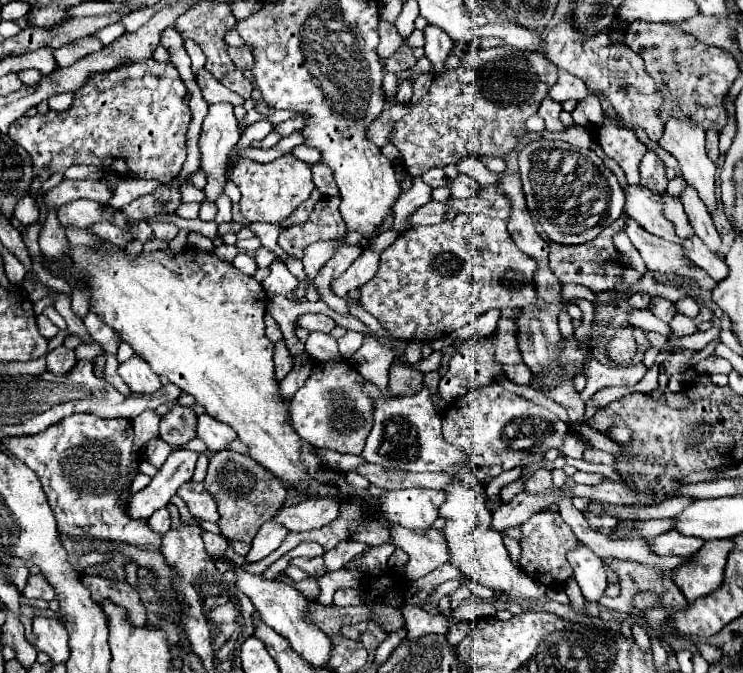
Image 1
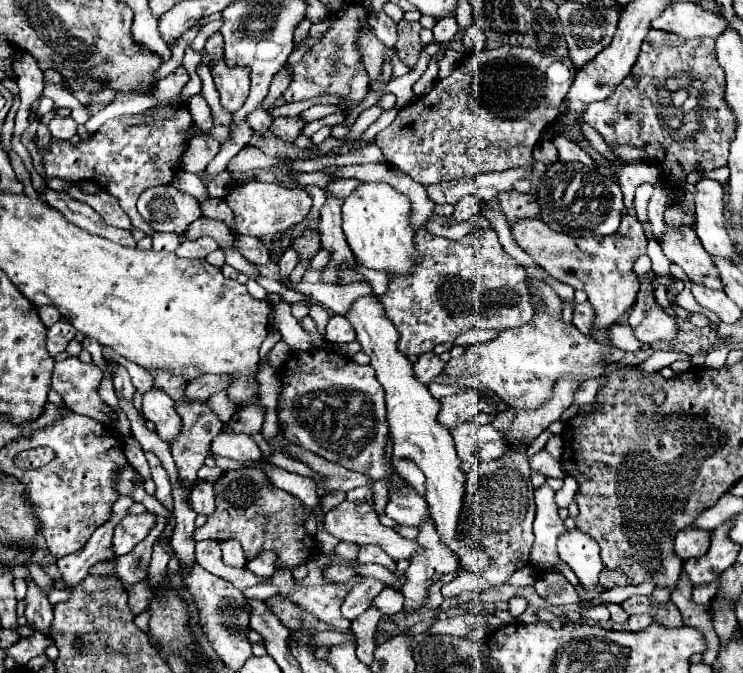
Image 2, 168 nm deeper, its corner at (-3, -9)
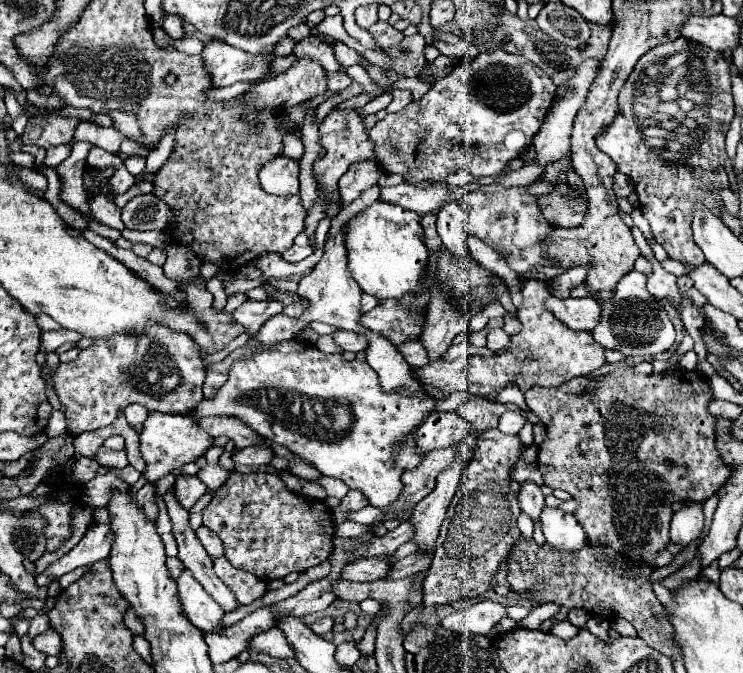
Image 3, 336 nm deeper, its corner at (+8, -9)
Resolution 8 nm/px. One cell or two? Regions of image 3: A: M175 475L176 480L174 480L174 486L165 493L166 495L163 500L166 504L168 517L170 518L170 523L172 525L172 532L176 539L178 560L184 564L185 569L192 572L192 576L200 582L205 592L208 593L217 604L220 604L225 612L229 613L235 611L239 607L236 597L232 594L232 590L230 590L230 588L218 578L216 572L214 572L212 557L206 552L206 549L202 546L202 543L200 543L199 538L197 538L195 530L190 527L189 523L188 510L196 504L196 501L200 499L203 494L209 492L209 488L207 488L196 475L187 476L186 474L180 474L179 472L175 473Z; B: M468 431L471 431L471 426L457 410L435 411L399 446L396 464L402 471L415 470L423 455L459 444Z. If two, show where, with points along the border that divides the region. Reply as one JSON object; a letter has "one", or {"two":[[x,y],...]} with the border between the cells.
{"A":{"two":[[171,488],[173,497],[187,511]]},"B":{"two":[[416,430],[415,448],[422,455]]}}

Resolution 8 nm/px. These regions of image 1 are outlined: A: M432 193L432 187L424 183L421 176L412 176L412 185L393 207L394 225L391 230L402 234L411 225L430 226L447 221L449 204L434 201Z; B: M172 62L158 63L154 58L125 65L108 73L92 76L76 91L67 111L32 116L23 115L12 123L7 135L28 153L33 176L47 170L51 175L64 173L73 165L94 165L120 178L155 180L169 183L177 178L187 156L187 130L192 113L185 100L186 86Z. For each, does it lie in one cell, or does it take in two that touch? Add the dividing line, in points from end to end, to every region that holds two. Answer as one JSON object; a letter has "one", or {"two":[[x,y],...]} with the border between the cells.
{"A":{"two":[[432,200],[430,199],[409,217],[408,221],[411,224]]},"B":"one"}

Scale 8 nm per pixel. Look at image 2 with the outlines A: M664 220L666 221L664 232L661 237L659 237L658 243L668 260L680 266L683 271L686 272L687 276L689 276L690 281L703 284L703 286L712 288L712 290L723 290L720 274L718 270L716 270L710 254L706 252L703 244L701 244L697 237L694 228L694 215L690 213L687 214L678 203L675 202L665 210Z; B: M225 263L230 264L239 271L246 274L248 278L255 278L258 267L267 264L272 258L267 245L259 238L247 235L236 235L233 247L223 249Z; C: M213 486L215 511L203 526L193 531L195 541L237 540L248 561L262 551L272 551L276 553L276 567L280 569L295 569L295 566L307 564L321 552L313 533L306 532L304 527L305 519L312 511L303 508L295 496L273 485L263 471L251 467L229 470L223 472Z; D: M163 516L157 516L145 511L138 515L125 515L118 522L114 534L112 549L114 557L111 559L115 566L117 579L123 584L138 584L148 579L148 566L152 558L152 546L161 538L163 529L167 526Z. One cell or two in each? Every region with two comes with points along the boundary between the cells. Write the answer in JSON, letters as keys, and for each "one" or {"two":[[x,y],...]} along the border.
{"A":{"two":[[666,223],[675,226],[681,224],[693,226]]},"B":{"two":[[233,247],[245,258],[257,267]]},"C":"one","D":{"two":[[157,516],[155,525],[129,552],[115,556]]}}

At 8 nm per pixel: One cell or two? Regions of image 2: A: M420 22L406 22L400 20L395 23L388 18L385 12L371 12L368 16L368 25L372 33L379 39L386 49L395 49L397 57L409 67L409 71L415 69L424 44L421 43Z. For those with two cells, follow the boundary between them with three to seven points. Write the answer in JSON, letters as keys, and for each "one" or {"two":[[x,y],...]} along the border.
{"A":{"two":[[396,23],[396,34],[398,37],[394,48]]}}

